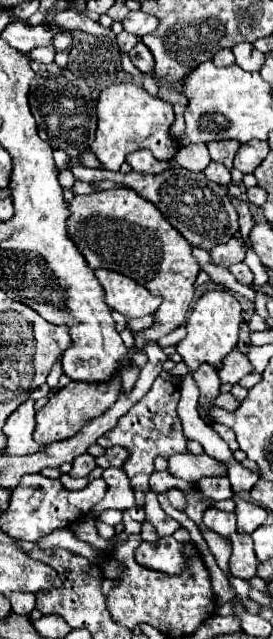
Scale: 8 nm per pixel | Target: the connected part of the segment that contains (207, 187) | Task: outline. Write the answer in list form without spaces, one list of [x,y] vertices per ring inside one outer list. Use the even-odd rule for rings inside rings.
[[[176,162],[160,172],[160,174],[140,174],[140,172],[108,172],[100,168],[84,168],[84,166],[72,166],[72,174],[76,180],[82,182],[100,182],[100,180],[112,180],[120,182],[132,190],[136,190],[142,198],[152,202],[164,218],[196,248],[212,250],[212,246],[228,242],[238,232],[238,214],[236,208],[230,202],[228,192],[216,182],[210,182],[204,172],[190,172],[182,166],[176,166]]]

